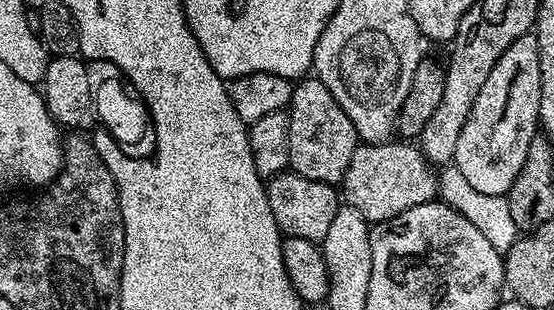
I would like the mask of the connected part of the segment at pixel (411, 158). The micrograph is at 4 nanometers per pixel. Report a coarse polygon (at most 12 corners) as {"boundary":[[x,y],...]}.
{"boundary":[[358,143],[340,182],[366,222],[438,197],[417,144]]}

